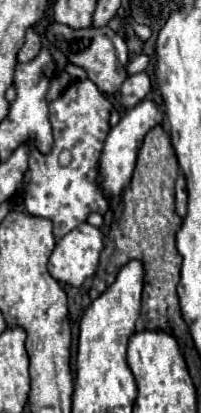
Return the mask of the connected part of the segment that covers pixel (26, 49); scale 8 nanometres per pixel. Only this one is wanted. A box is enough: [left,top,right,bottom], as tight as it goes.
[17,29,41,63]

